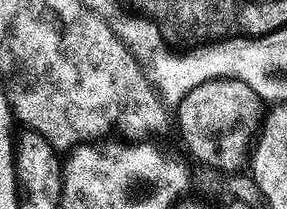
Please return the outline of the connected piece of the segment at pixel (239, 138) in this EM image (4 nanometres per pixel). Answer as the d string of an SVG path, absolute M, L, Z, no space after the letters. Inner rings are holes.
M223 77L202 83L194 87L174 109L174 121L180 124L180 137L184 145L201 161L201 166L208 169L220 169L222 172L235 174L240 164L245 164L250 151L250 142L257 132L262 119L262 102L260 96L253 92L249 85L241 81L231 81Z

